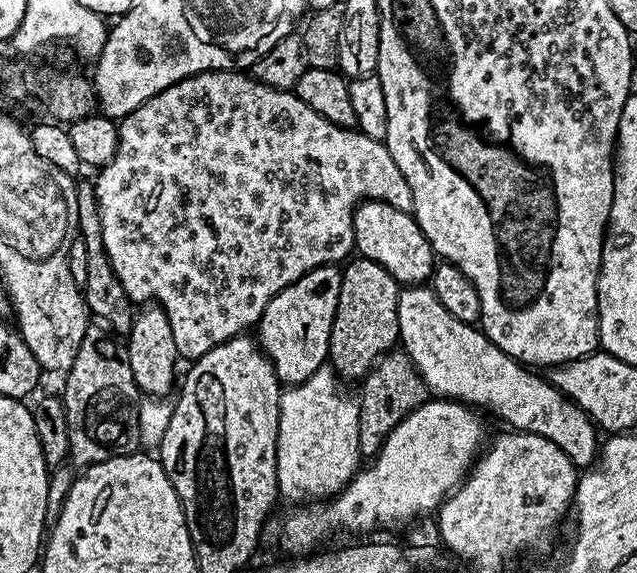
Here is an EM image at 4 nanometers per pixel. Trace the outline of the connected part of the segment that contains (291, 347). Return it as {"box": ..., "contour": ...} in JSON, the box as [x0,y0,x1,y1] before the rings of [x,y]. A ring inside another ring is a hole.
{"box":[256,265,342,384],"contour":[[[337,265],[309,270],[300,280],[288,284],[264,308],[256,323],[256,341],[262,353],[274,365],[279,383],[297,384],[308,380],[327,365],[330,357],[332,320],[336,316],[336,300],[340,296],[342,272]]]}

